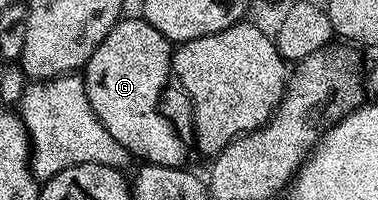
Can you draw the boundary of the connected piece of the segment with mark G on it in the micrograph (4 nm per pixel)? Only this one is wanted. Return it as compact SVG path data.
M144 17L136 18L118 19L111 33L103 37L103 45L99 45L99 49L95 49L95 53L91 53L91 57L85 63L83 78L87 89L87 101L91 101L91 109L103 125L103 129L107 129L107 133L111 133L111 137L115 137L115 141L119 141L119 145L123 145L123 149L127 149L130 156L137 158L138 155L145 163L179 167L186 162L185 143L157 108L169 79L171 83L174 48L169 40L163 37L163 33L159 33L159 29L152 27Z

